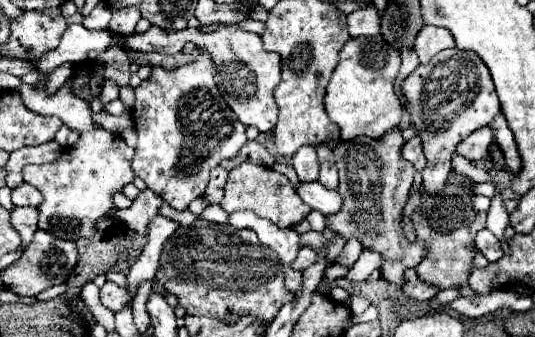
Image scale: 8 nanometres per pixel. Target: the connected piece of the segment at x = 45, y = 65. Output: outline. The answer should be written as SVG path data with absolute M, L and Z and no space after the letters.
M82 23L68 25L60 45L40 59L30 59L40 73L52 73L64 63L86 63L102 55L110 45L116 45L110 31L90 31Z

